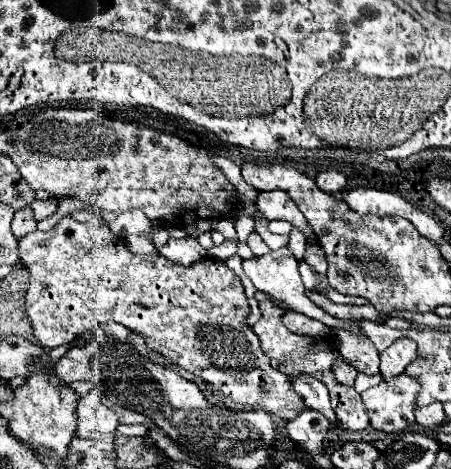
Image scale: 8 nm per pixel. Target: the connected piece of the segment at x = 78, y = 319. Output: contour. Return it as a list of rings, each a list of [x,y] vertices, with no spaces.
[[[72,217],[60,219],[50,231],[34,231],[26,235],[18,241],[18,253],[22,265],[28,265],[30,271],[26,317],[32,323],[32,333],[40,347],[54,349],[58,345],[72,343],[80,333],[116,319],[116,323],[124,325],[132,333],[142,335],[150,349],[188,369],[202,381],[212,383],[220,393],[236,403],[260,407],[284,421],[294,419],[306,409],[300,395],[292,389],[288,375],[274,369],[260,349],[256,333],[246,323],[250,307],[242,283],[224,263],[206,257],[192,267],[182,267],[162,255],[134,255],[106,225],[78,223]]]

